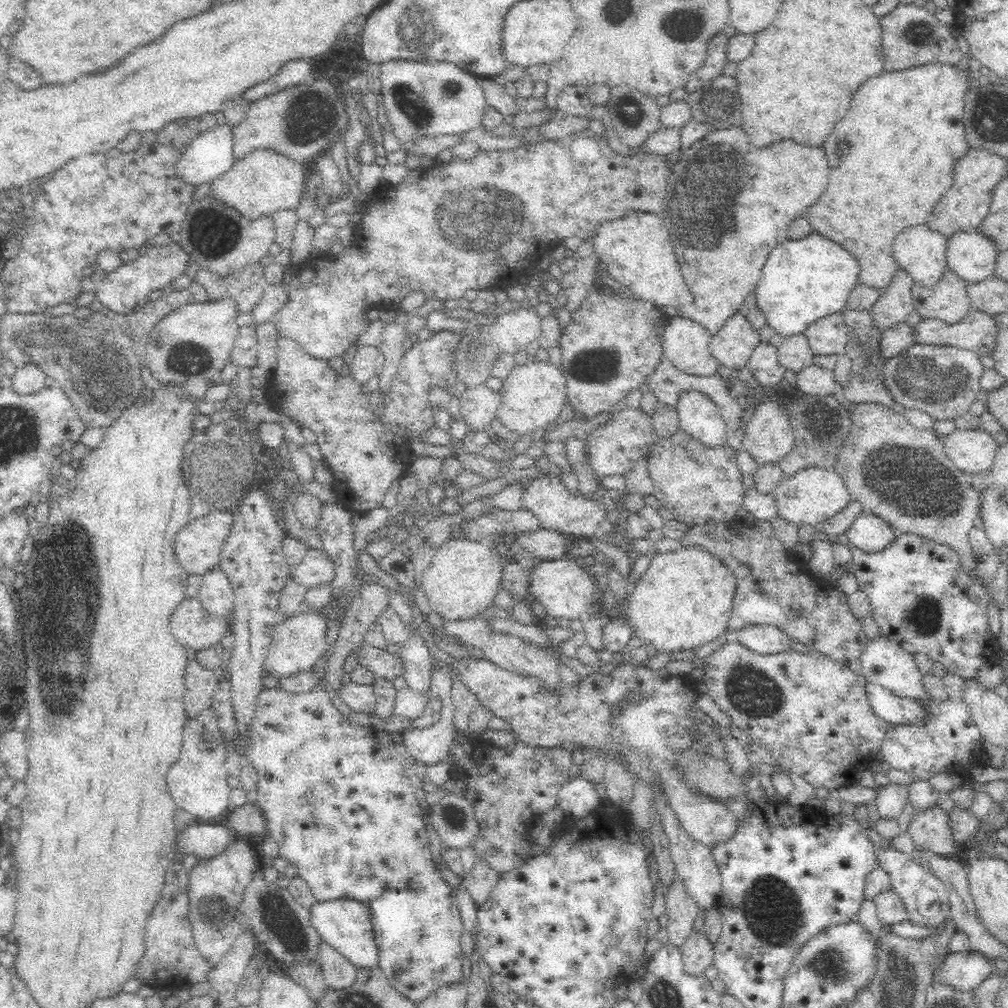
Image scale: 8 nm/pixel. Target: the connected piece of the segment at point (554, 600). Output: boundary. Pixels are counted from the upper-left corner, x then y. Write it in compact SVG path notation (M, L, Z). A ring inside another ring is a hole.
M576 558L539 561L533 569L530 580L530 593L534 602L542 605L551 620L580 618L597 606L598 597L594 590L593 577L588 569Z

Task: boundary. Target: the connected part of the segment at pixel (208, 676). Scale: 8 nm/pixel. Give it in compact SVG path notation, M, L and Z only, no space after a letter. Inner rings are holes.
M197 660L189 661L184 699L187 715L210 705L218 680L216 670L202 666Z

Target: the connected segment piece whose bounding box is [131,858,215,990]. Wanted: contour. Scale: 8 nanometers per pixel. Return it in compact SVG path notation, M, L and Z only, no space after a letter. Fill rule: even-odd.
M180 858L173 859L164 875L161 897L148 913L145 924L146 948L131 978L149 988L190 988L201 982L209 982L215 964L201 954L195 940L190 912L190 875Z

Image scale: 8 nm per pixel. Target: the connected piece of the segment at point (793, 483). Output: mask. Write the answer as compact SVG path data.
M806 468L794 472L792 476L785 476L774 492L779 503L779 511L795 524L820 527L835 514L851 504L851 495L844 484L844 480L835 472L834 468Z

